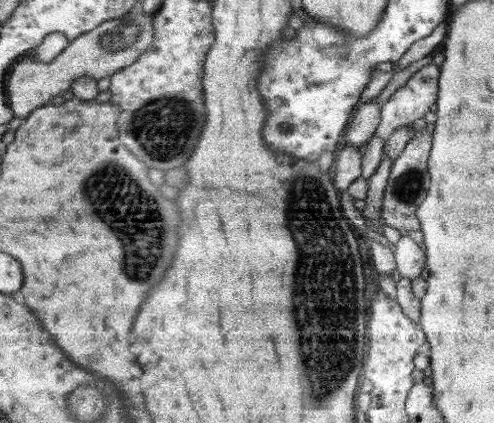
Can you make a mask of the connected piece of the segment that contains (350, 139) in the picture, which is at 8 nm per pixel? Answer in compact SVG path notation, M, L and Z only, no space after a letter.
M376 98L358 108L346 133L347 144L360 147L376 133L381 121L381 106Z

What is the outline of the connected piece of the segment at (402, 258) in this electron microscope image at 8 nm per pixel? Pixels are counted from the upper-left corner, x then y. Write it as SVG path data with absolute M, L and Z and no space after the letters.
M406 233L393 245L396 270L410 280L420 277L427 259L424 250Z

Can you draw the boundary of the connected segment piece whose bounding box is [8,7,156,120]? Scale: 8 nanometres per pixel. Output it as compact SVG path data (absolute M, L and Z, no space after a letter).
M136 7L121 19L109 20L95 31L79 36L50 64L44 64L31 55L24 58L16 64L9 77L9 99L15 116L27 119L36 109L51 104L54 96L63 96L66 90L73 89L76 81L84 76L97 79L112 77L123 68L136 64L140 56L152 48L155 42L155 15Z

